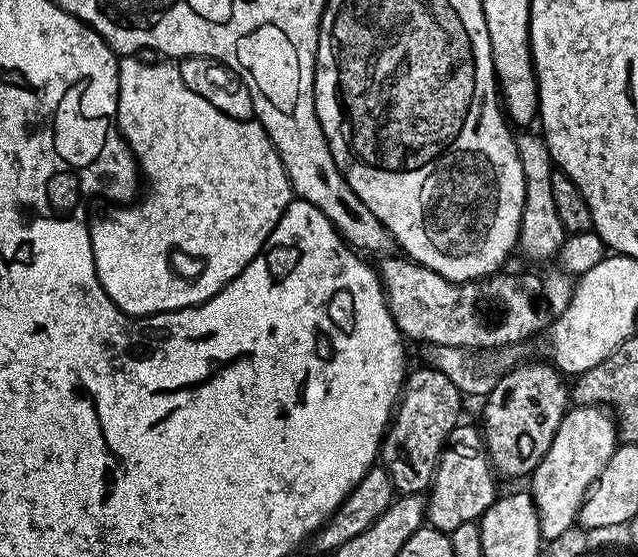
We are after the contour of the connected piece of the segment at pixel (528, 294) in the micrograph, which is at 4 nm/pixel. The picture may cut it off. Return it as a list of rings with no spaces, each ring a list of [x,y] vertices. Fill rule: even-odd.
[[[400,254],[381,257],[377,261],[376,271],[382,282],[382,291],[386,293],[386,305],[390,308],[399,332],[407,341],[439,343],[440,346],[473,350],[500,348],[508,346],[509,343],[524,342],[537,337],[537,332],[545,333],[550,324],[564,314],[573,296],[575,285],[575,281],[562,270],[546,272],[543,276],[538,272],[526,272],[523,276],[495,274],[473,282],[455,282]],[[489,300],[494,303],[494,308],[498,311],[498,317],[491,324],[489,314],[482,312],[482,304],[488,303]]]

